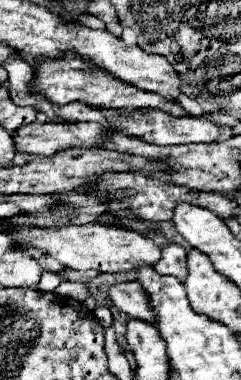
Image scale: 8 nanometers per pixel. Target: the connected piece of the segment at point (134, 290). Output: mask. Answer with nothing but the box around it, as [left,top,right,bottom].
[108,282,154,324]

